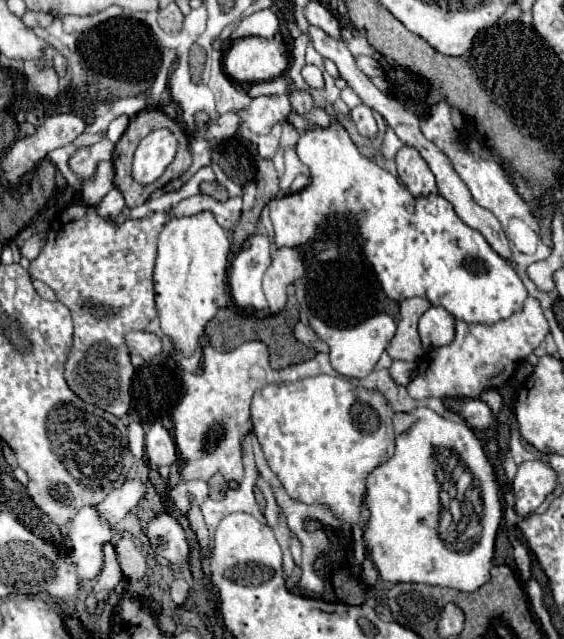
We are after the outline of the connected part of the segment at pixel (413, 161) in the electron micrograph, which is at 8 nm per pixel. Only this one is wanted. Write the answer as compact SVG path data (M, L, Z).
M402 146L396 154L396 166L398 166L398 178L414 196L436 194L434 176L424 158L414 148Z

